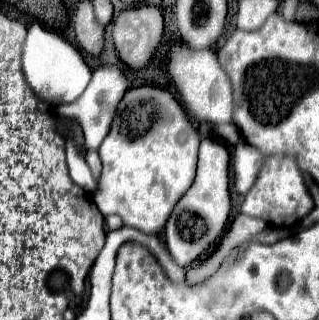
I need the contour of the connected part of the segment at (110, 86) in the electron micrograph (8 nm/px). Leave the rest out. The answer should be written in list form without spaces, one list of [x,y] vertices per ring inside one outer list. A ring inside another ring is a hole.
[[[101,65],[99,69],[93,71],[93,79],[91,79],[89,87],[85,89],[85,93],[75,103],[59,105],[57,115],[77,119],[81,123],[81,127],[83,127],[83,133],[85,133],[85,147],[87,149],[97,149],[101,145],[103,137],[109,133],[111,121],[113,121],[113,117],[117,113],[117,107],[119,107],[119,101],[123,99],[127,89],[129,89],[129,81],[127,81],[125,73],[119,67]]]

